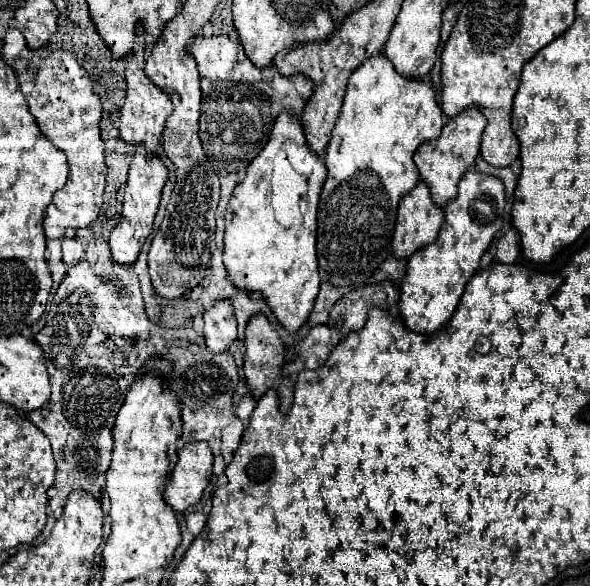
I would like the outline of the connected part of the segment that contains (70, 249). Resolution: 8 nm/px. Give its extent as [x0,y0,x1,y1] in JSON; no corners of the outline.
[63,238,83,266]

